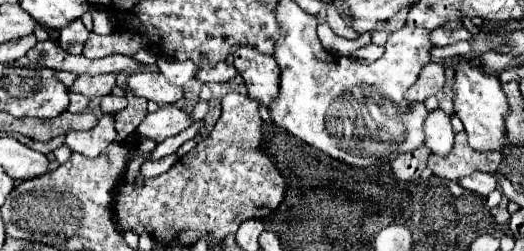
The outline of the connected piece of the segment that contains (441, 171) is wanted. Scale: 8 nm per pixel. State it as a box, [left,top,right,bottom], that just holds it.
[427,131,503,181]

